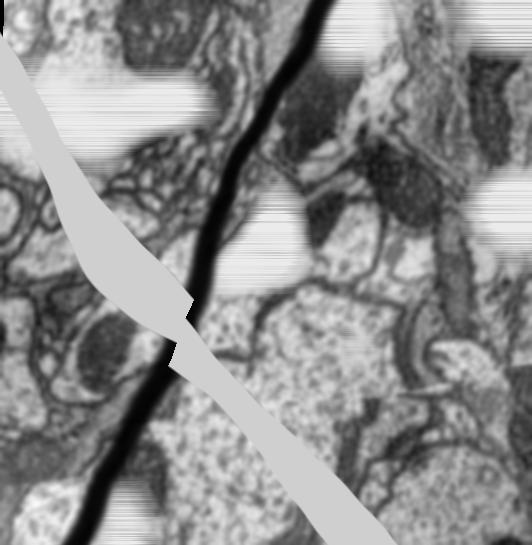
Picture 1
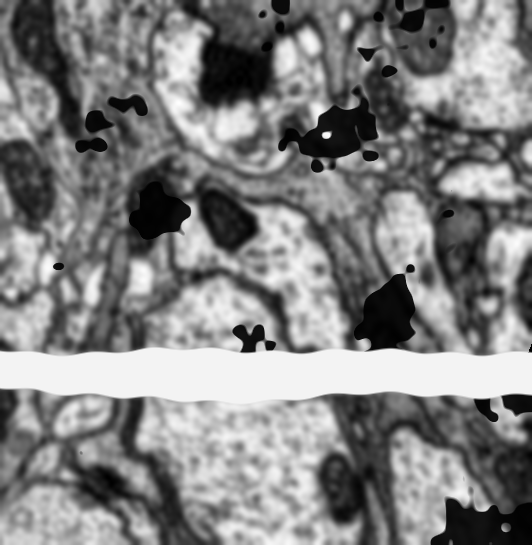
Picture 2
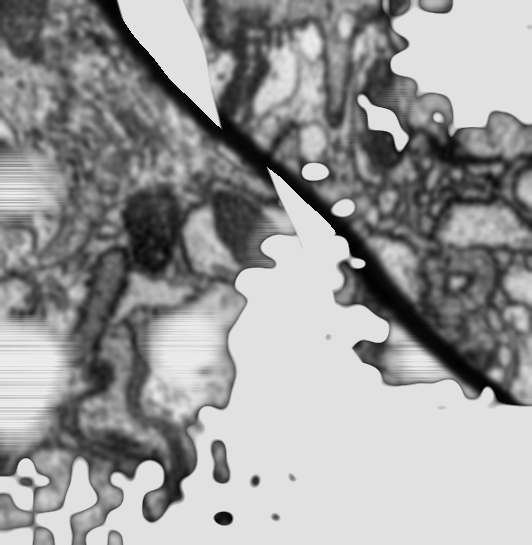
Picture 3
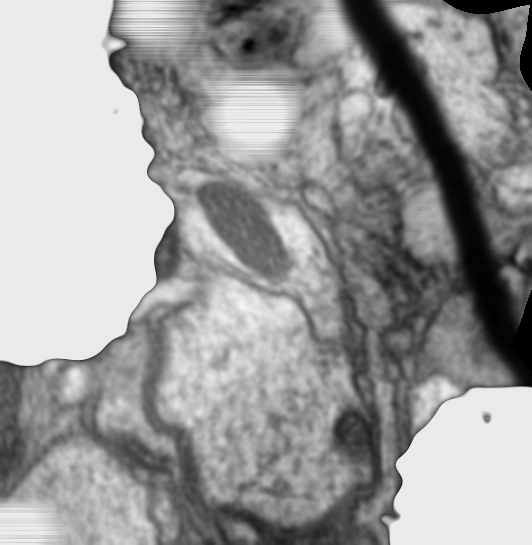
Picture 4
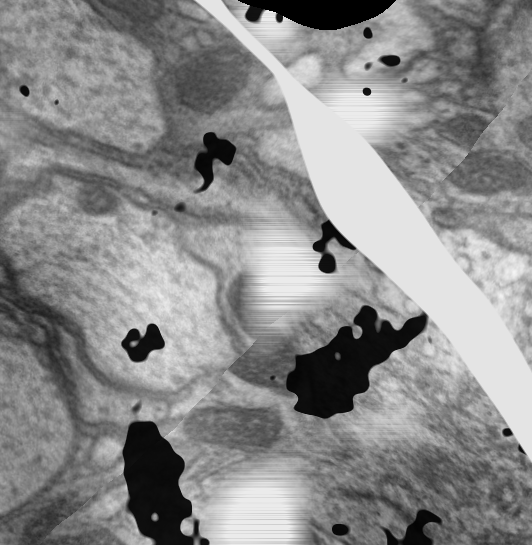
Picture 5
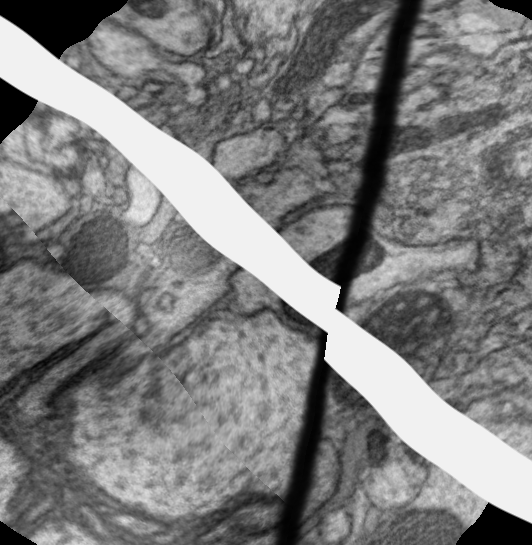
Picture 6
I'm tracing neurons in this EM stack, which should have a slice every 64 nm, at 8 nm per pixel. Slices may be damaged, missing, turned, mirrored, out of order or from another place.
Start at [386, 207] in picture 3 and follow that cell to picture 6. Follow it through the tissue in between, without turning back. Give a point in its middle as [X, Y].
[261, 110]

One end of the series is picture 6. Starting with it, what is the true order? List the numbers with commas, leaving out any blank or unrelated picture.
6, 5, 4, 3, 2, 1

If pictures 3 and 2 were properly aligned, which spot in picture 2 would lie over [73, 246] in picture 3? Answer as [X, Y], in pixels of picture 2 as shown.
[85, 242]

